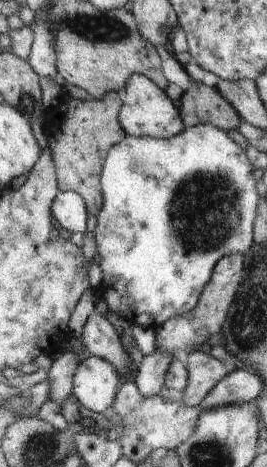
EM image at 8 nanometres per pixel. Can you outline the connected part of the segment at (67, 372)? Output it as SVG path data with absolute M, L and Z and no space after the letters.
M69 349L62 352L52 362L49 368L49 381L51 382L50 401L54 401L59 407L72 393L73 380L76 369L78 368L79 355L75 350Z

